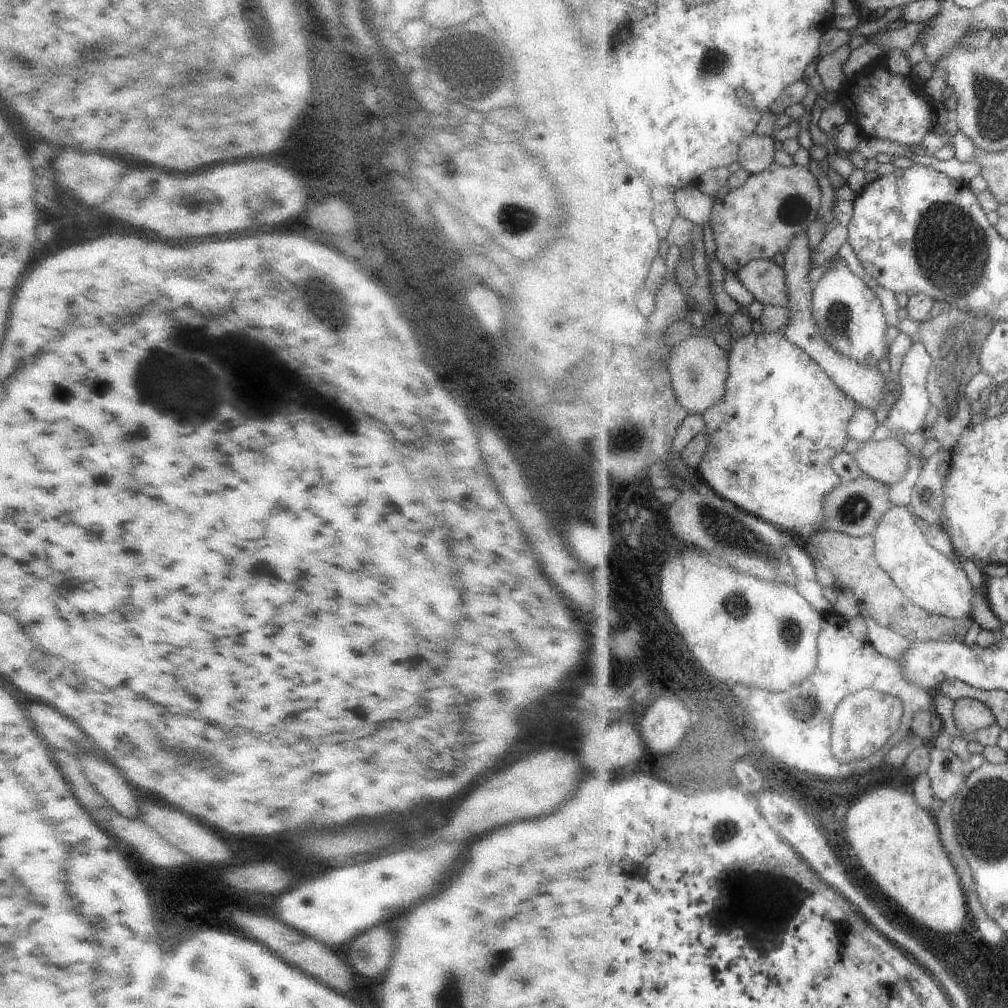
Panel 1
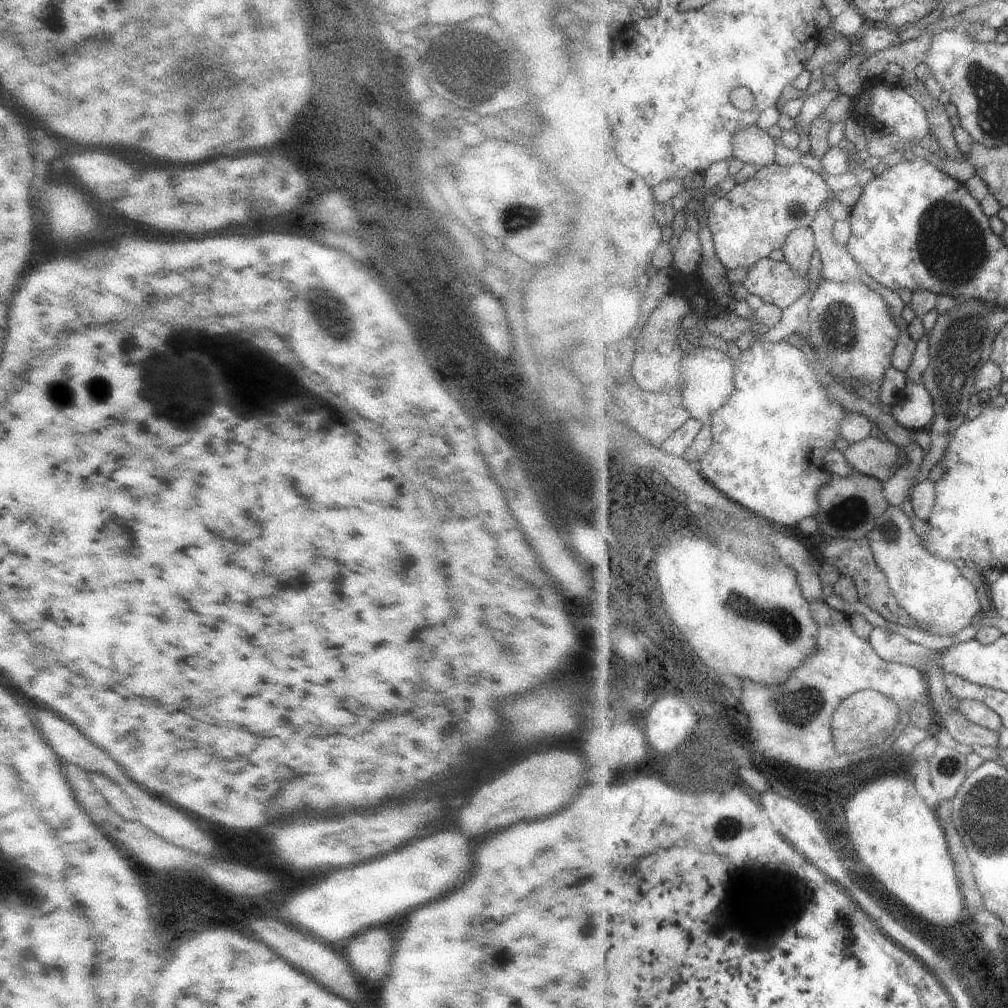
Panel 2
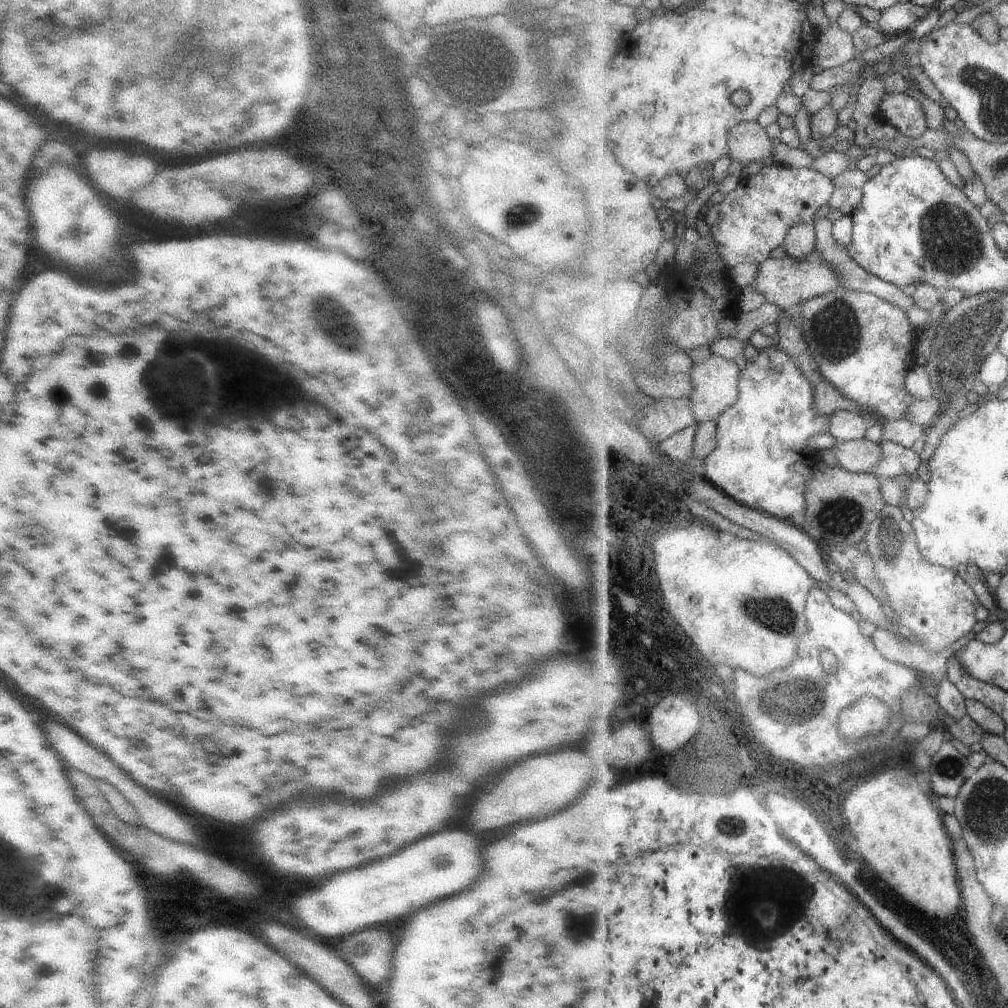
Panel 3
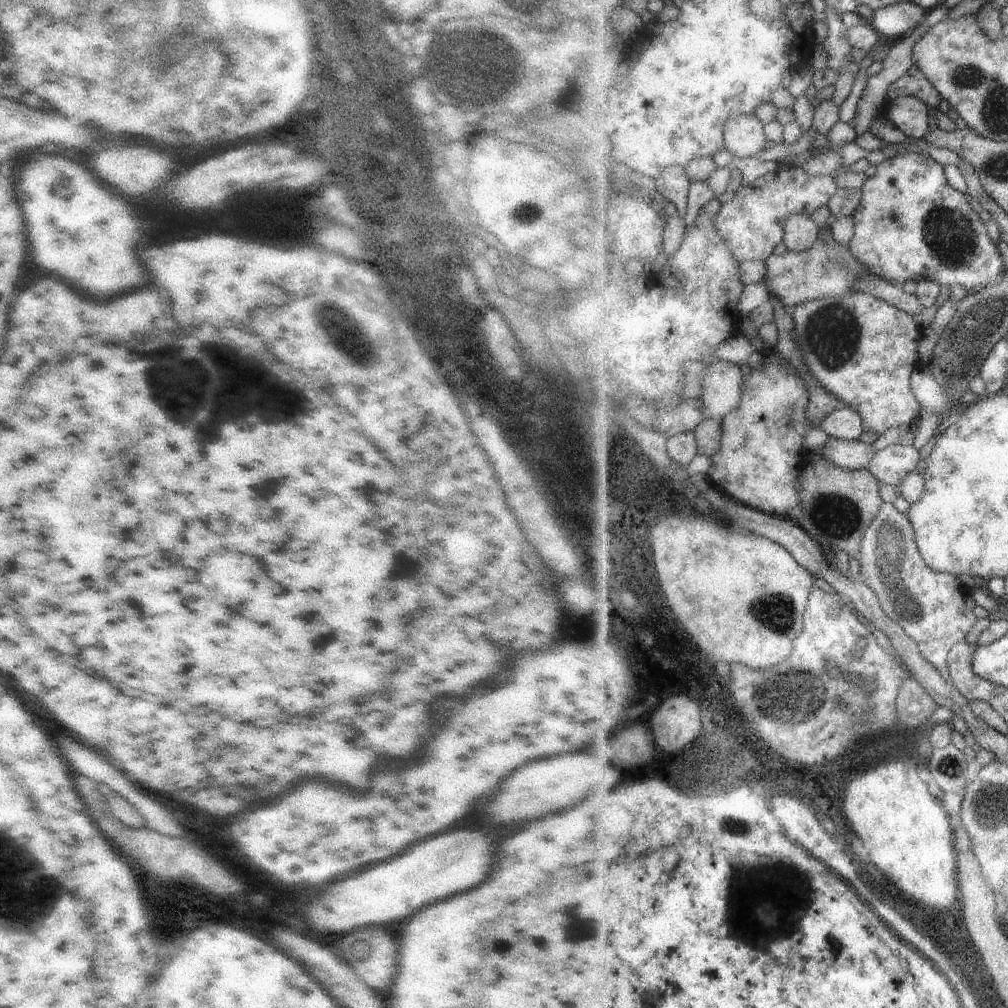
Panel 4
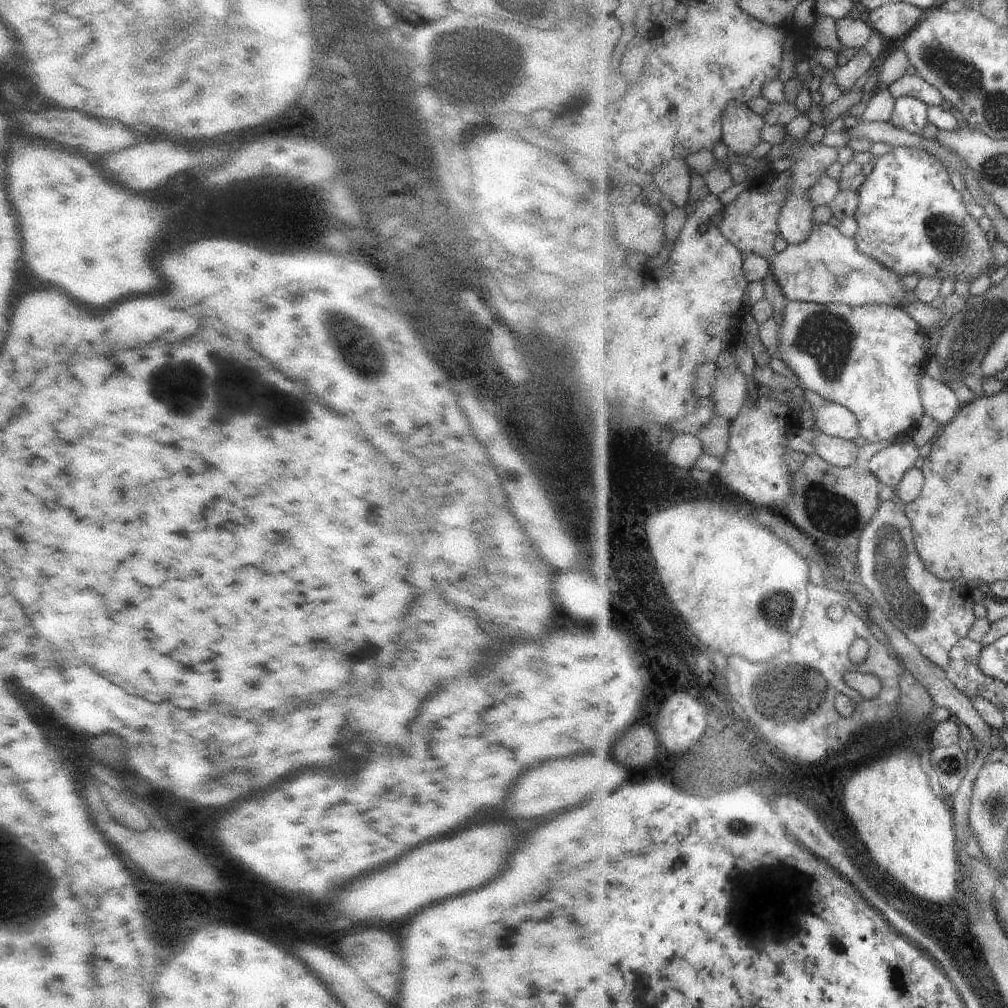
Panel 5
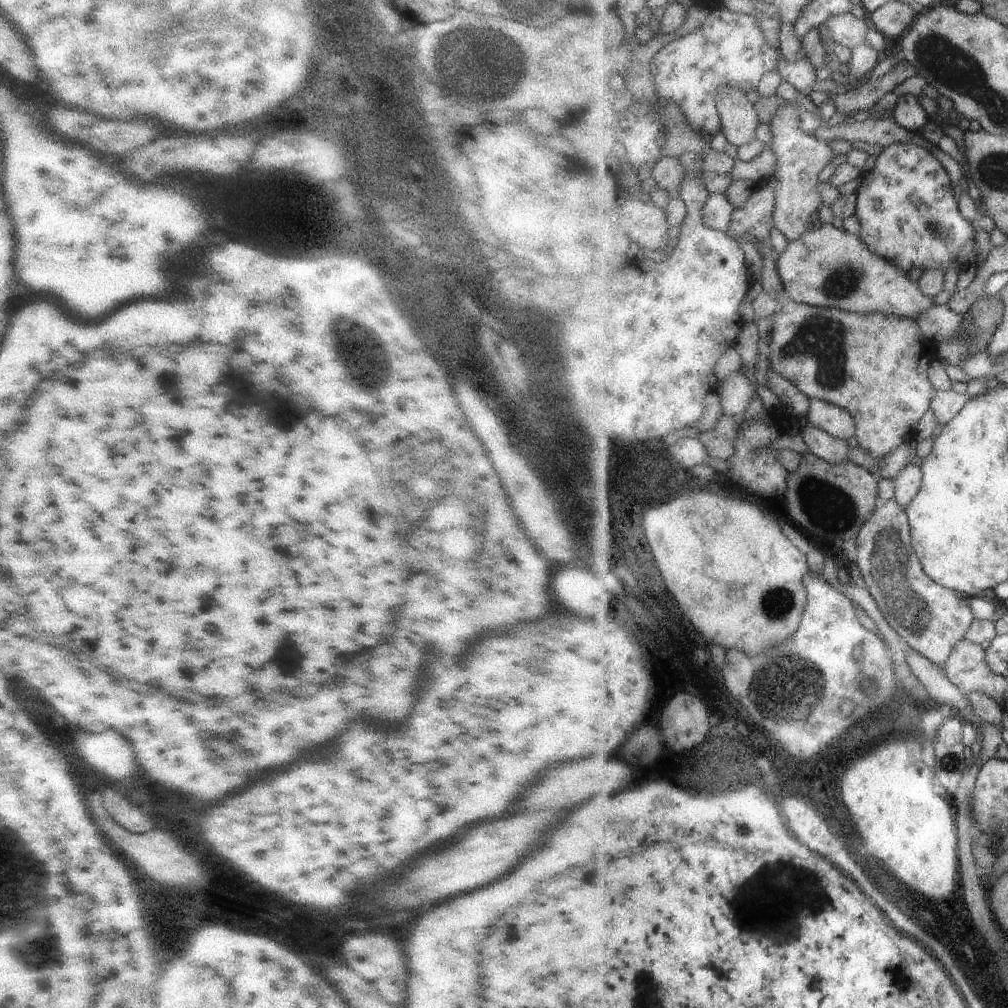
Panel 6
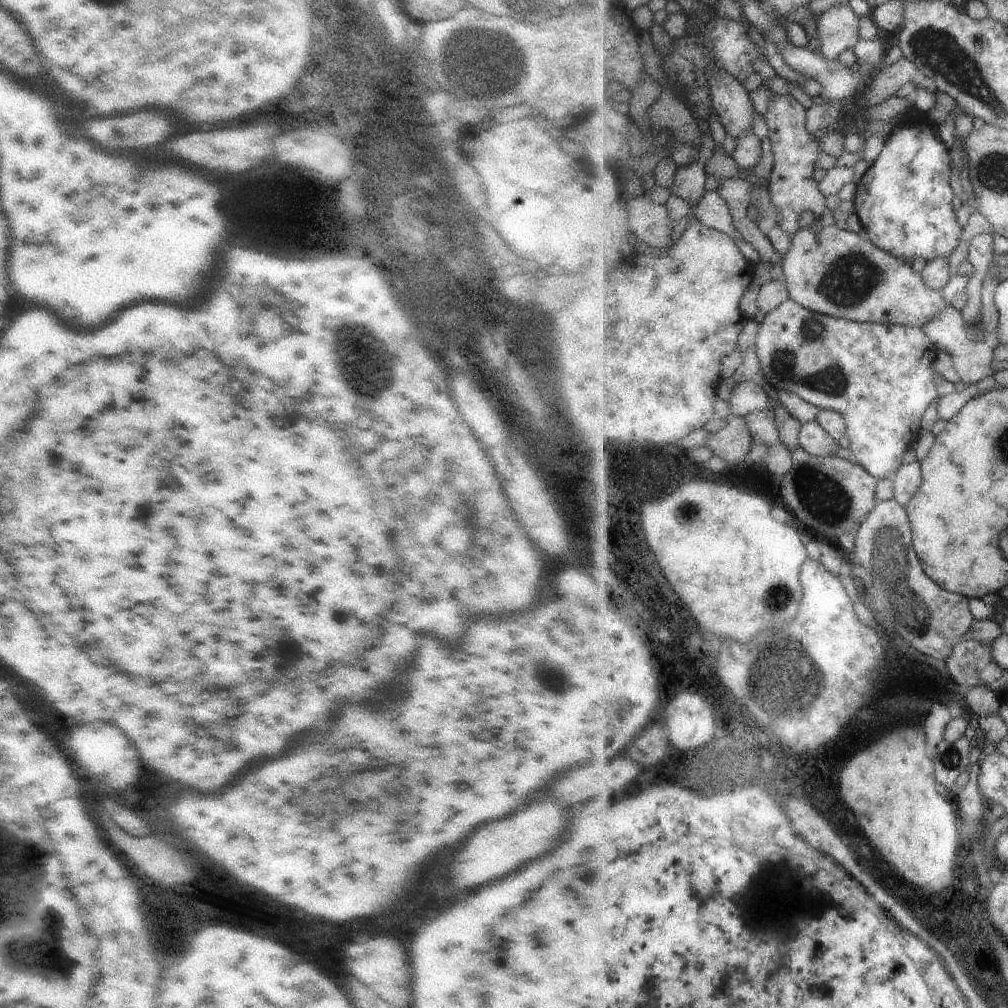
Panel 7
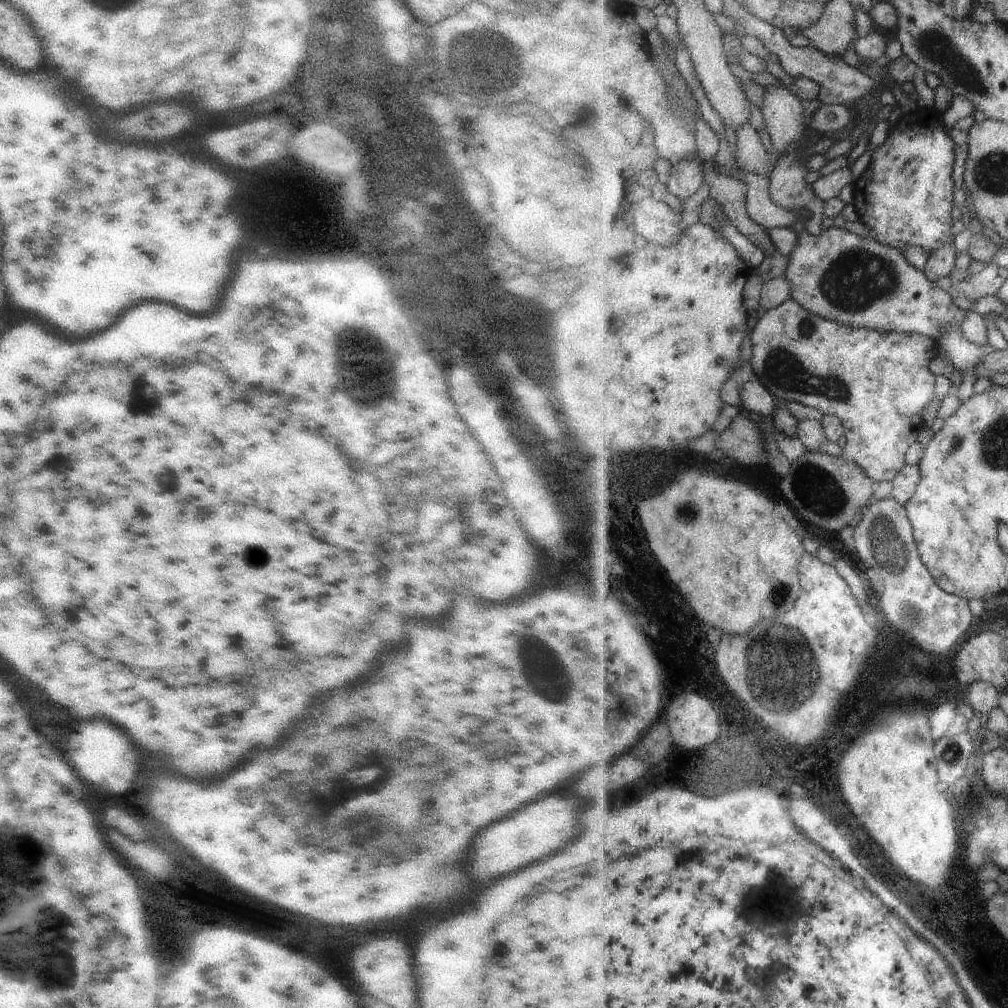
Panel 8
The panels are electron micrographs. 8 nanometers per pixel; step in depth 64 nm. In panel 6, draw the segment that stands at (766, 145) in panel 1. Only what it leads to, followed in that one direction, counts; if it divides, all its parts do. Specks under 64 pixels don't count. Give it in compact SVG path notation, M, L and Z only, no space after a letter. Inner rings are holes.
M721 86L718 96L718 114L727 141L735 147L757 139L761 118L741 88Z

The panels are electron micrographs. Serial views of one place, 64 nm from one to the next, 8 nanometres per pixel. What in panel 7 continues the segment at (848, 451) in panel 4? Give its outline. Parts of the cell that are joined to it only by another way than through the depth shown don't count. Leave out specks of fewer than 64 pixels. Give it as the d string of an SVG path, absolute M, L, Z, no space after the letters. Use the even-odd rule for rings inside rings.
M816 419L803 424L798 443L812 456L836 456L841 450L841 444L833 440Z

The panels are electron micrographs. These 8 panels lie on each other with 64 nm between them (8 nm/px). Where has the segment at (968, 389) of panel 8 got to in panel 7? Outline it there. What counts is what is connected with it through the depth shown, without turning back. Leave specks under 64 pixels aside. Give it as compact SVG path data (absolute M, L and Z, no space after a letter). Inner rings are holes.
M953 306L941 310L933 320L929 320L923 326L923 332L937 344L940 351L947 352L953 358L953 364L957 368L957 372L961 376L961 382L964 389L967 390L969 386L975 386L979 380L987 378L991 375L991 360L993 359L993 348L982 340L973 340L968 330L963 324L961 312L955 310Z

